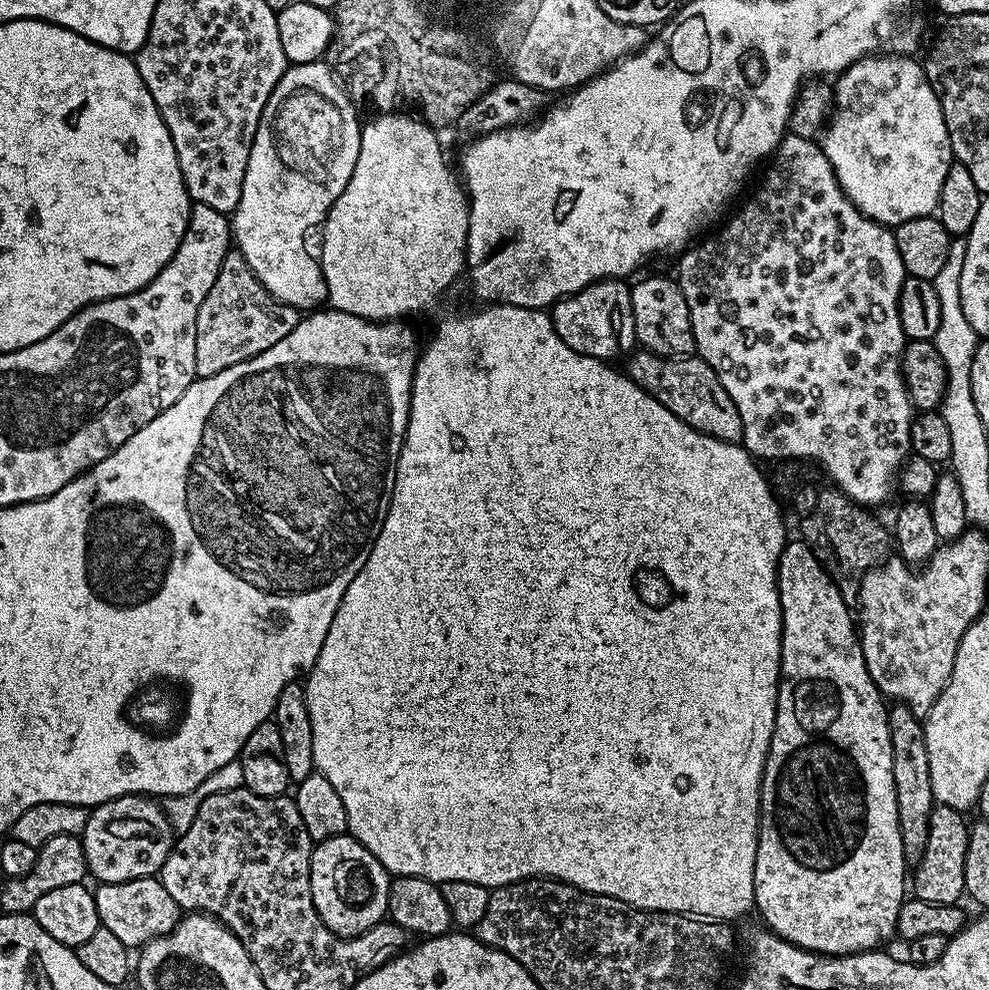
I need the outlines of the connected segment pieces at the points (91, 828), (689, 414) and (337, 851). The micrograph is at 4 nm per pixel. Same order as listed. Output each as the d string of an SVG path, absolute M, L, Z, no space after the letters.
M137 794L120 796L91 809L82 839L88 876L100 884L113 884L143 876L155 877L172 853L174 831L161 805L147 795Z
M636 350L627 357L626 374L646 394L650 394L670 414L684 420L691 428L713 436L722 442L740 444L744 438L742 418L738 414L738 406L734 406L734 398L726 394L726 386L718 382L718 374L705 360L693 354L690 356L659 356L653 352Z
M351 834L326 838L313 847L310 862L310 890L322 922L326 922L326 926L334 934L357 936L381 923L388 916L389 883L390 873L384 869L382 862L378 862L378 858L374 858L374 854L370 854L370 850L366 850L366 846L362 846L362 842L358 842Z

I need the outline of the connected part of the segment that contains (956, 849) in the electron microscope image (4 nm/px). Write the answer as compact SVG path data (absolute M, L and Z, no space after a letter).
M933 804L930 814L930 832L926 834L926 850L922 858L914 865L910 876L910 888L915 899L925 900L931 904L955 904L965 895L966 882L966 846L968 845L969 821L965 813L959 812L945 804Z

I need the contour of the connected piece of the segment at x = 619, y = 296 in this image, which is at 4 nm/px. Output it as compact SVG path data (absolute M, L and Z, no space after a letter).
M623 279L597 280L589 288L556 301L551 305L550 315L558 338L583 356L612 362L619 352L631 353L636 344L632 289Z

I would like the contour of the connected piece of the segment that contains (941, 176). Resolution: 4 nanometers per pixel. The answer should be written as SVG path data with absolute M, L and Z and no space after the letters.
M873 54L865 59L854 62L834 80L834 107L831 117L822 133L822 147L846 198L864 216L870 217L874 222L885 226L895 226L906 222L910 218L922 218L935 213L938 198L942 194L942 182L946 182L946 170L954 163L950 138L946 130L946 118L942 114L942 106L930 86L924 73L923 63L908 54Z

